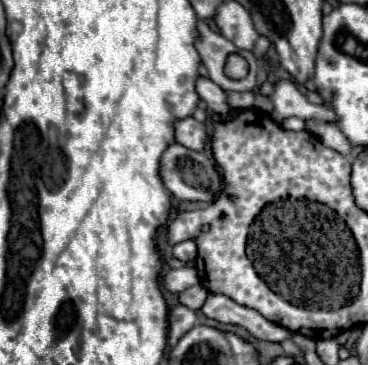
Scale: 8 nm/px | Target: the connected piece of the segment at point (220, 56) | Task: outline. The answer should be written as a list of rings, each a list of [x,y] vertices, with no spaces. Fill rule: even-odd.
[[[202,20],[198,22],[198,32],[200,32],[200,40],[196,42],[196,48],[198,48],[200,58],[202,58],[208,74],[210,74],[210,80],[226,92],[254,92],[254,80],[256,80],[256,72],[258,72],[258,58],[252,52],[236,48],[224,36],[212,32]],[[230,54],[238,54],[248,62],[250,70],[248,70],[246,78],[230,80],[224,74],[224,62]]]

